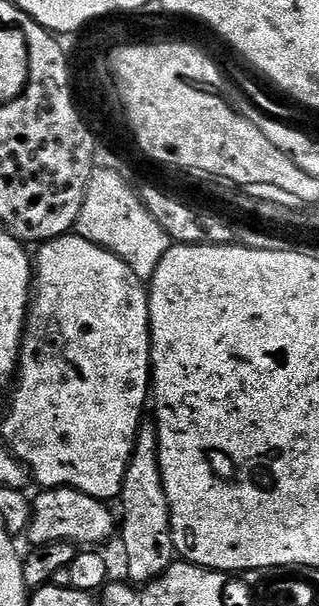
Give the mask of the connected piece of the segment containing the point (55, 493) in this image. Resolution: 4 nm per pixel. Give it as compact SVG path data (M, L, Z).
M57 486L54 488L43 488L38 491L39 495L34 495L33 501L31 503L31 529L29 531L29 538L32 538L33 541L36 542L36 547L39 548L50 548L56 544L70 544L75 548L99 548L102 547L102 542L107 542L111 537L116 537L117 534L117 518L111 515L111 510L106 501L94 498L93 496L89 496L88 494L82 494L80 490L75 490L72 486Z

